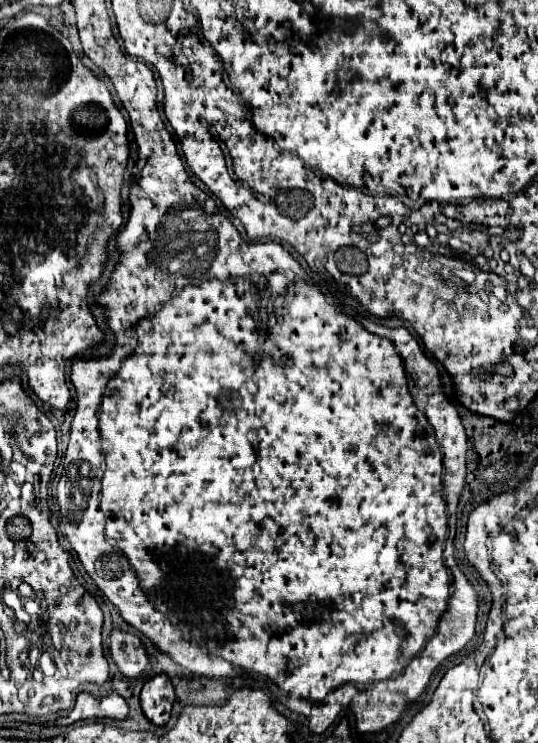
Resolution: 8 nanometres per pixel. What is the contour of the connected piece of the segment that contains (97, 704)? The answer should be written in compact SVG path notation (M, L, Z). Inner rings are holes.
M79 693L75 707L69 711L69 715L59 717L55 725L71 725L75 721L85 721L85 719L125 719L129 713L127 701L117 695L101 695L95 697L91 693Z

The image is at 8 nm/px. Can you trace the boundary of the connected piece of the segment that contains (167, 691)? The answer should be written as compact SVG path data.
M165 673L151 677L143 685L141 707L143 707L143 713L147 715L147 719L153 721L155 725L163 727L169 721L173 701L175 701L175 689L171 685L171 679Z

